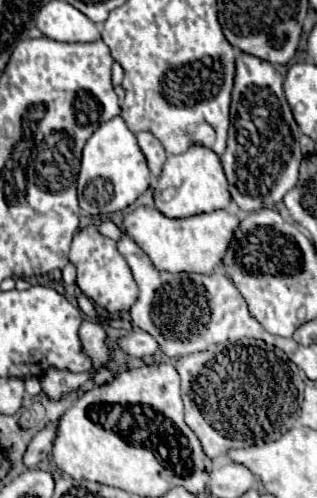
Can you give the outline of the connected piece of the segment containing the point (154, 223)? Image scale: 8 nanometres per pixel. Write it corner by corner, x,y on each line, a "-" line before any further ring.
141,206
135,212
125,216
123,228
151,258
155,268
165,272
213,274
219,268
221,258
225,256
225,250
229,248
229,238
233,238
233,230
237,230
237,222
239,218
225,210
215,210
211,214
173,220
163,216
155,208

